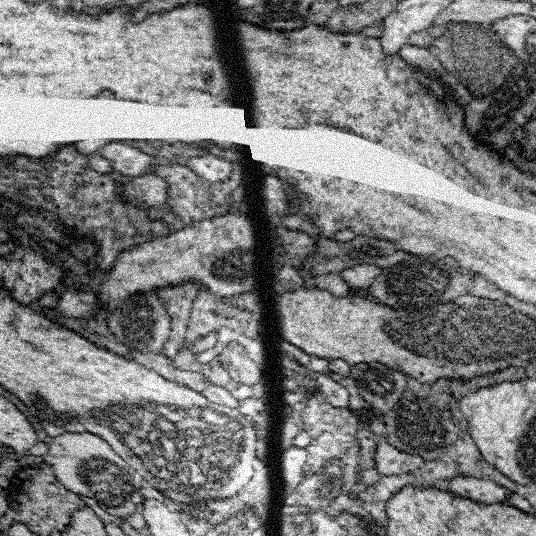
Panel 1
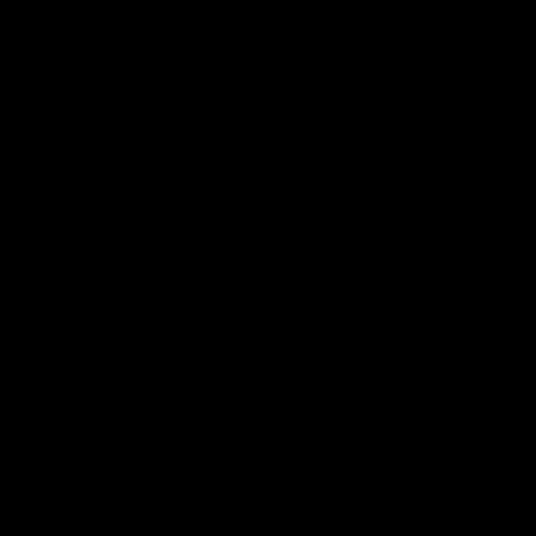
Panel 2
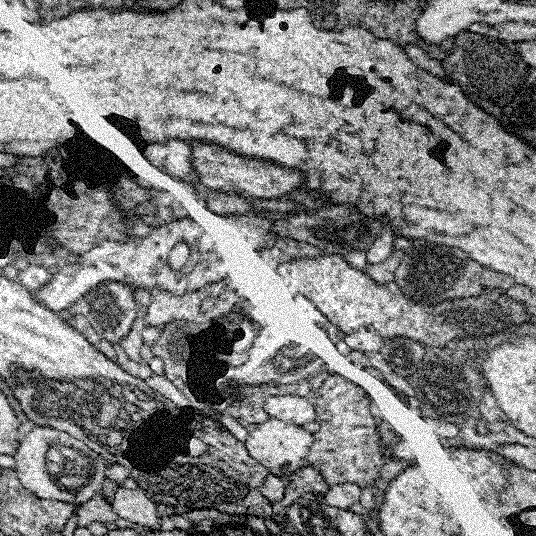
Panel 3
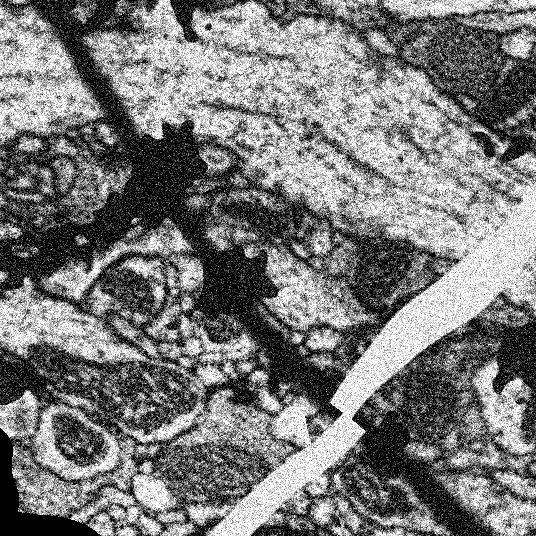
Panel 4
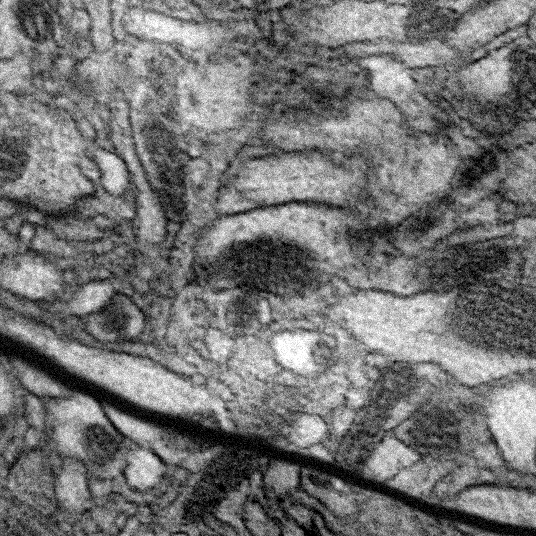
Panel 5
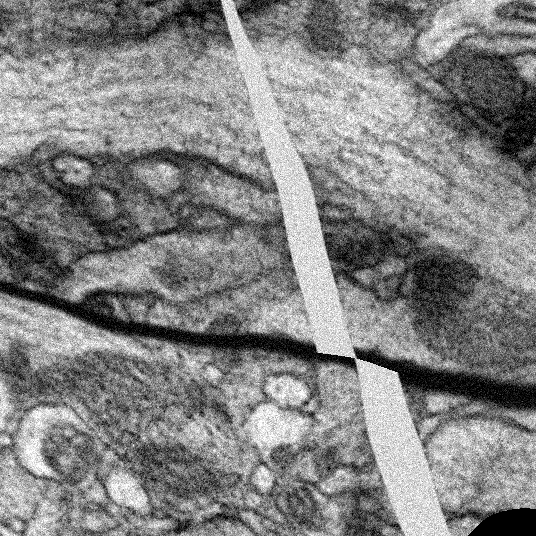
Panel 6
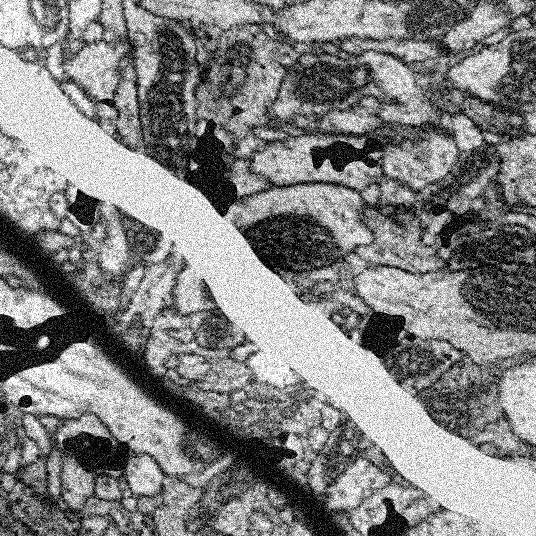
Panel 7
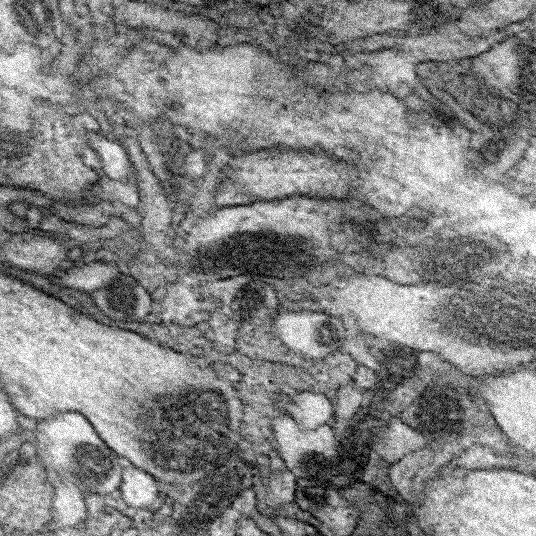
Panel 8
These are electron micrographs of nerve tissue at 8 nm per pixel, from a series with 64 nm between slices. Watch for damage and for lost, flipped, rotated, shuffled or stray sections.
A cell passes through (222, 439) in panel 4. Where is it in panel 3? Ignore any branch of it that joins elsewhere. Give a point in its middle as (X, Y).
(228, 479)

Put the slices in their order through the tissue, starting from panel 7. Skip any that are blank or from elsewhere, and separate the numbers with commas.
7, 5, 8, 1, 6, 3, 4

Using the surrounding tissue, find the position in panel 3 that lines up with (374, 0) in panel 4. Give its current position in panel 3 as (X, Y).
(415, 14)

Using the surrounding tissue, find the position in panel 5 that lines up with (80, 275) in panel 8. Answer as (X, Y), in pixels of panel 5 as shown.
(72, 298)

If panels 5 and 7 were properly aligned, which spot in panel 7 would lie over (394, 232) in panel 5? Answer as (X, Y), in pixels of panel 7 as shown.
(401, 214)

